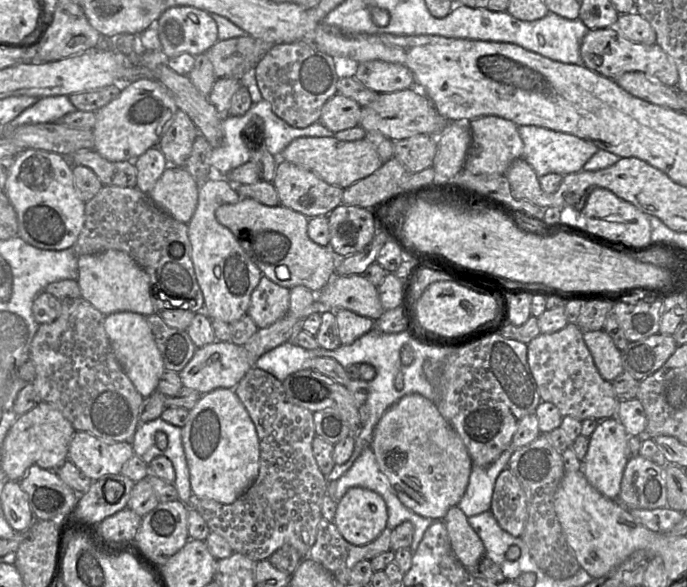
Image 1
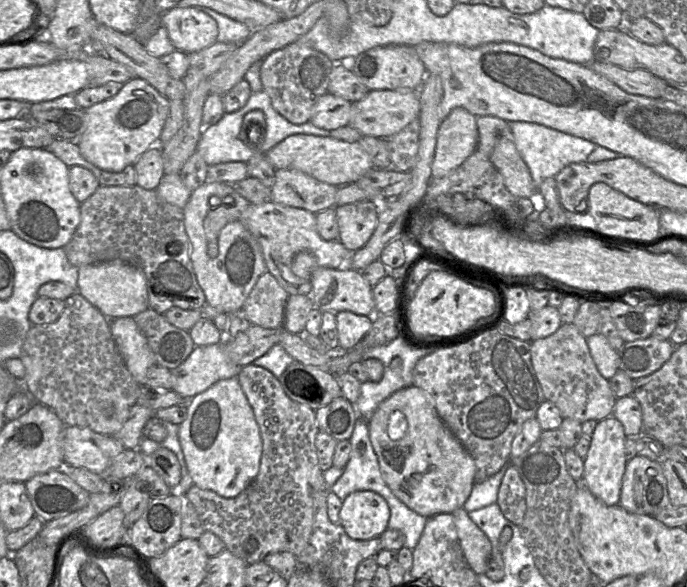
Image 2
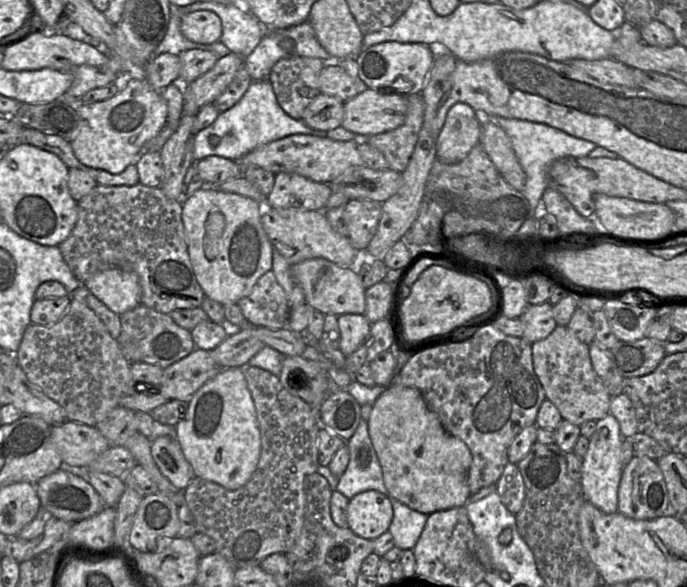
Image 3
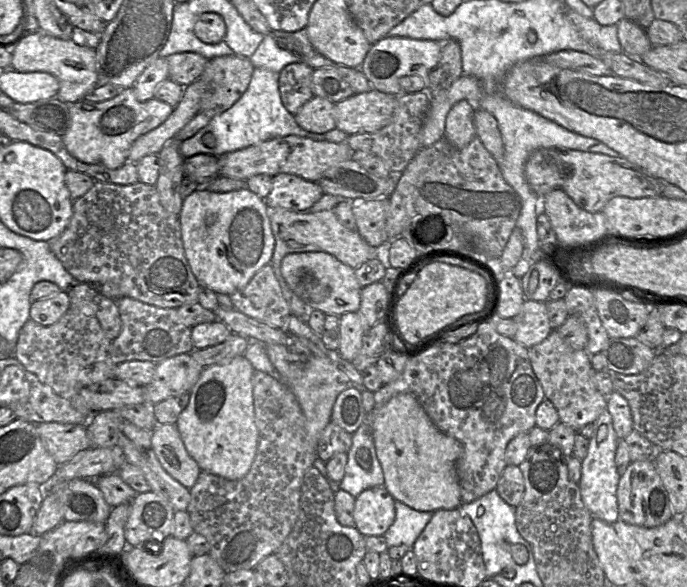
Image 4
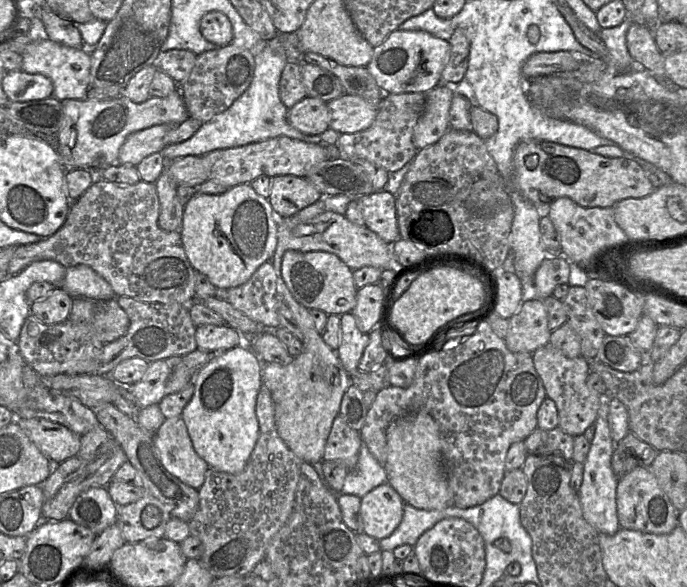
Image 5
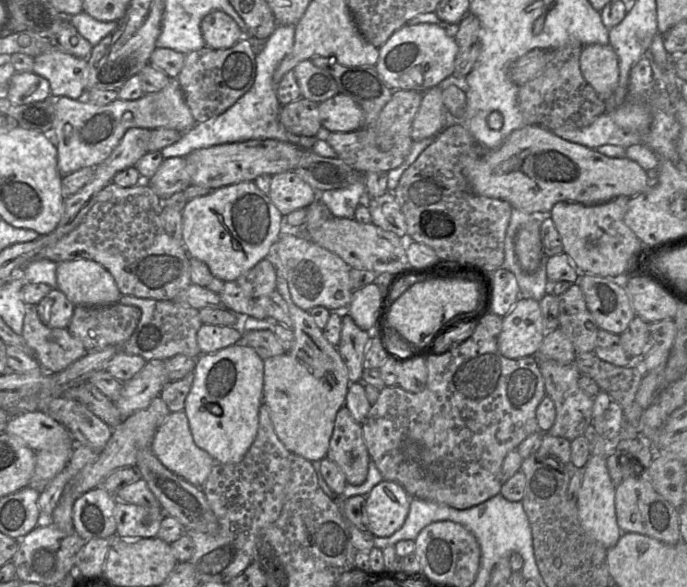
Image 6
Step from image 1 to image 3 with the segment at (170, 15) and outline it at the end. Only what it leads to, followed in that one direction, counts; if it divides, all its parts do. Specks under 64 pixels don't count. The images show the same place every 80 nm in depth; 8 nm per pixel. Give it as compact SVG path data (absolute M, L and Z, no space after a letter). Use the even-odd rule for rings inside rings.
M212 11L190 12L181 20L181 32L188 40L197 44L212 44L221 38L221 19Z

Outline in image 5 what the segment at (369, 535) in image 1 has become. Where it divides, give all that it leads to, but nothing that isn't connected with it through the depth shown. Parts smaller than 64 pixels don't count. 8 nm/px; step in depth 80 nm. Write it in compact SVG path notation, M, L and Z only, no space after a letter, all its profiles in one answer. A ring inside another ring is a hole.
M385 482L361 498L363 532L378 540L390 536L403 517L404 500Z

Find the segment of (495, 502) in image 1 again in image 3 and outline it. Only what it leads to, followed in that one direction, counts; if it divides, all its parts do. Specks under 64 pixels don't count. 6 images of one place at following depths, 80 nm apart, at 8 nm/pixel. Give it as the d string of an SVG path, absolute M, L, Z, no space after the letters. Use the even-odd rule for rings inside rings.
M508 462L497 482L501 502L514 515L522 508L525 499L525 484L516 464Z

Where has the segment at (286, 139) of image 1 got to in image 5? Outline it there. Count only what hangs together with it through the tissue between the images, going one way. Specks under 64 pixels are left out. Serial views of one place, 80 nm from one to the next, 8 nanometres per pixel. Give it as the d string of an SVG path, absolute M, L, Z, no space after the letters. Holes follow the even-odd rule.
M278 33L255 55L254 75L249 87L223 113L202 123L197 132L188 140L166 145L160 152L165 161L185 156L205 155L218 149L228 149L286 136L313 144L324 144L320 135L306 135L295 129L288 121L288 108L282 103L279 93L279 81L287 63L281 54L281 34Z

